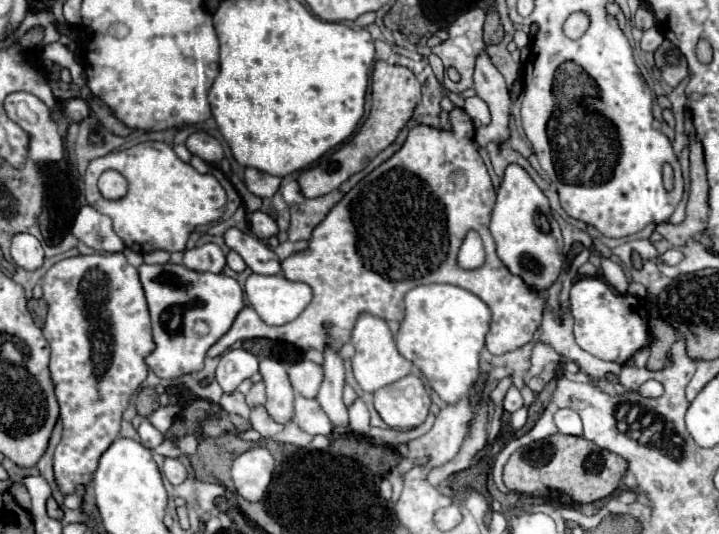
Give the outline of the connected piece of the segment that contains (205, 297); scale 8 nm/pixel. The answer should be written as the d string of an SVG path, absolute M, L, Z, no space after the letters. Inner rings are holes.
M142 263L138 273L148 299L156 343L156 349L146 357L148 367L160 379L178 379L186 373L200 371L204 367L206 351L230 329L234 317L244 307L242 287L224 273L198 273L174 263ZM198 321L206 323L206 331L196 331Z

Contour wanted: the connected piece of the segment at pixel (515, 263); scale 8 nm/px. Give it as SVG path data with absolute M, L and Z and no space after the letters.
M516 163L508 165L504 171L498 189L498 199L492 209L490 233L496 241L496 253L502 259L502 263L514 275L520 275L530 287L546 291L556 281L564 261L558 221L550 213L546 195L532 181L526 169L522 169Z

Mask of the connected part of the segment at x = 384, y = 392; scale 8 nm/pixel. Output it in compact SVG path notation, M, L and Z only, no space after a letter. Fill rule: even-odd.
M413 364L410 375L402 377L400 381L392 383L392 385L386 385L382 389L378 389L374 393L374 407L376 411L380 413L380 417L384 419L384 423L388 427L394 427L394 429L412 429L412 427L418 427L424 423L428 411L430 411L430 395L426 393L426 387L422 383L422 379L418 377L420 369Z

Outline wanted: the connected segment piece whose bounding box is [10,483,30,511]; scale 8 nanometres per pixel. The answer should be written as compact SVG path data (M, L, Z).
M20 483L12 485L12 487L10 487L10 493L14 493L16 501L18 501L24 509L28 509L28 511L30 511L30 495L28 495L28 491L26 491L26 487L24 487L24 485L20 485Z

